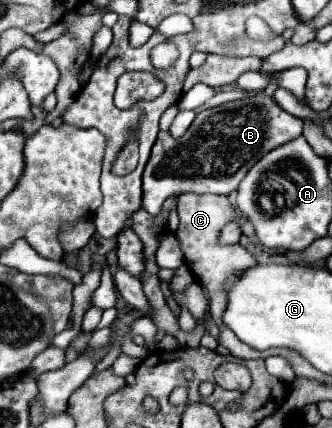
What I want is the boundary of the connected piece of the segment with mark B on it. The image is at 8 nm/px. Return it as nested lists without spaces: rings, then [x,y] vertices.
[[[265,92],[203,110],[195,116],[183,138],[175,140],[169,132],[159,132],[142,176],[141,208],[157,216],[163,202],[173,194],[229,194],[237,190],[239,182],[261,156],[299,136],[303,136],[303,120],[287,114]]]

